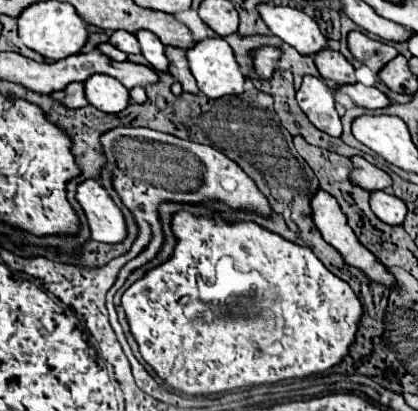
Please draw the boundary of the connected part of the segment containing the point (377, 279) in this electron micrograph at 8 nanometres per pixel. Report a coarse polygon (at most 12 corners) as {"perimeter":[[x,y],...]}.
{"perimeter":[[330,193],[310,199],[324,241],[370,281],[394,289],[394,275],[358,241]]}

